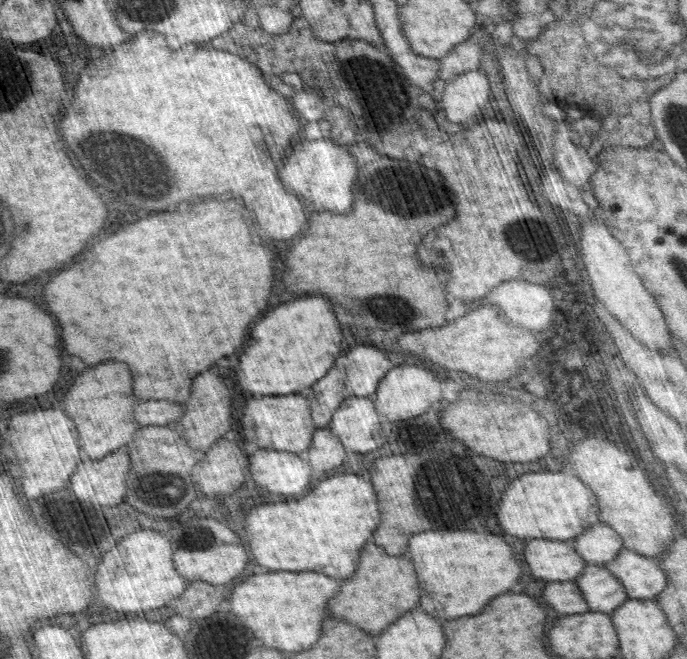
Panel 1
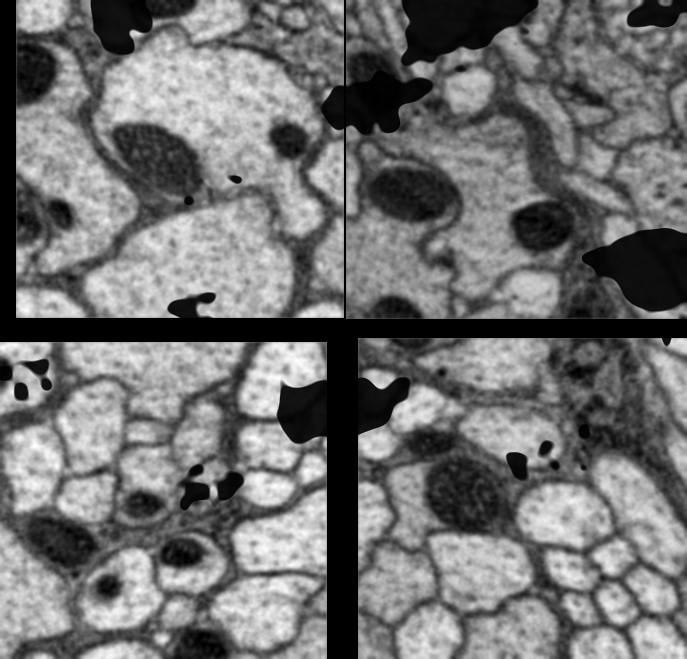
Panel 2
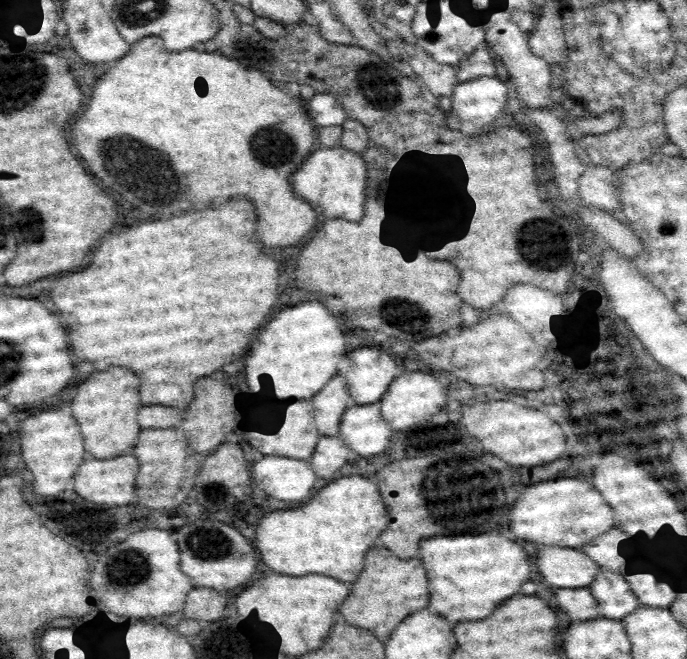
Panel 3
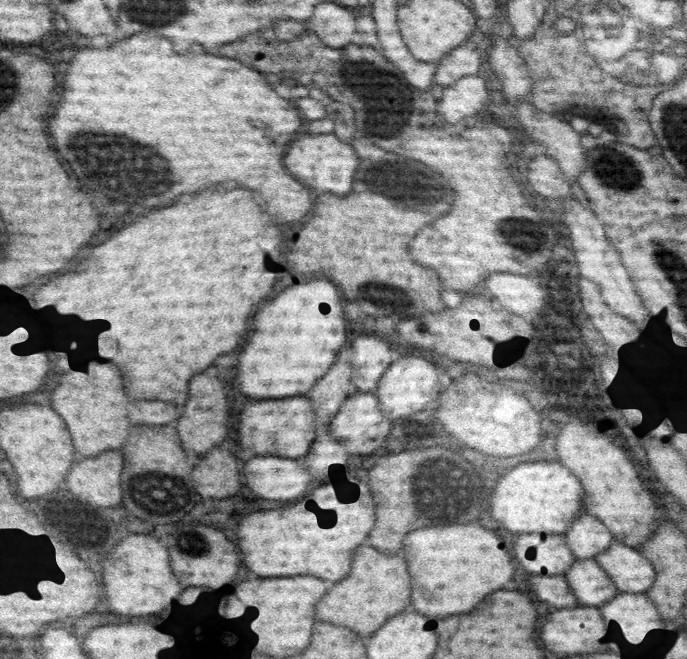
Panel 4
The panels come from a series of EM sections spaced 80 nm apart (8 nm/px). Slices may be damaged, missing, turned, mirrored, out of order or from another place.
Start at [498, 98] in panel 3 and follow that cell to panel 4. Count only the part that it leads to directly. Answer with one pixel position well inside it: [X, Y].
[460, 99]

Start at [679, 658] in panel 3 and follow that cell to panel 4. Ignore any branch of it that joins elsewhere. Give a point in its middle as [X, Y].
[635, 627]

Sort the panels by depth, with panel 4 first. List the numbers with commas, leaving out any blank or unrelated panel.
4, 1, 2, 3

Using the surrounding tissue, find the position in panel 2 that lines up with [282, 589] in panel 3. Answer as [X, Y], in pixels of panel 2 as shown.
[256, 589]

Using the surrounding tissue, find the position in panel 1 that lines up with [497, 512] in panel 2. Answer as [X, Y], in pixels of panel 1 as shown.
[488, 511]

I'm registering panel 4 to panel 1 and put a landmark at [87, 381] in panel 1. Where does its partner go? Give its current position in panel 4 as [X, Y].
[79, 381]

